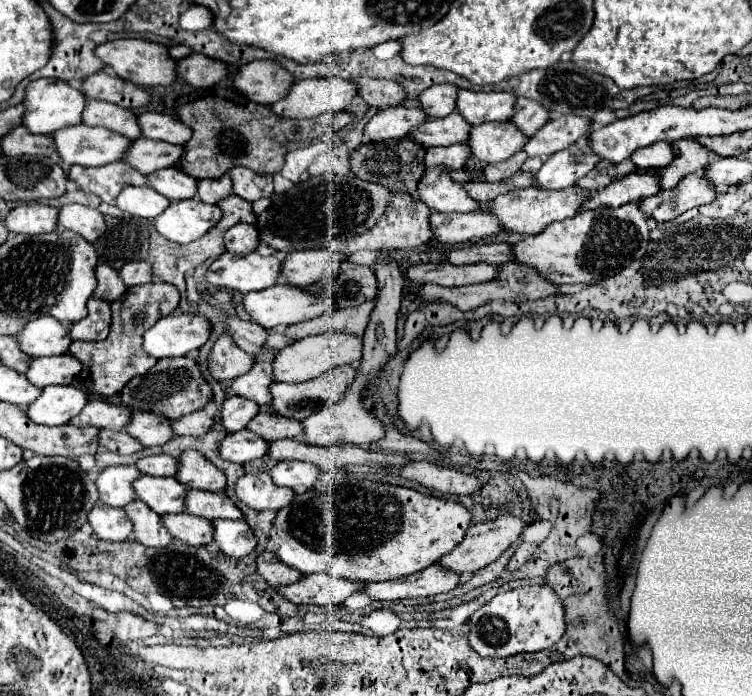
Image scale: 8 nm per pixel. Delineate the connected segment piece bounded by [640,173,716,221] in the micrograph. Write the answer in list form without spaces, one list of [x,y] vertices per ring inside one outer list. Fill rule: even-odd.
[[[692,173],[684,177],[674,189],[660,191],[652,197],[644,197],[640,201],[640,211],[644,211],[656,221],[670,221],[682,215],[684,211],[694,209],[698,205],[706,205],[714,199],[714,187],[710,187],[708,181],[704,181],[702,173]]]

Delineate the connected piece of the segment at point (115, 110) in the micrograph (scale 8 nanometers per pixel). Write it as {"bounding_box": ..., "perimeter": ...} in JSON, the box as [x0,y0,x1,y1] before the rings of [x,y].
{"bounding_box":[82,101,142,141],"perimeter":[[[88,101],[82,113],[82,123],[88,127],[110,129],[114,133],[128,137],[130,141],[142,135],[140,127],[136,125],[136,115],[132,111],[104,101]]]}

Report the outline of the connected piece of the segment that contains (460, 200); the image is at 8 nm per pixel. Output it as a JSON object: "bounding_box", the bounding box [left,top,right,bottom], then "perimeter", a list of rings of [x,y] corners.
{"bounding_box":[418,169,478,213],"perimeter":[[[426,169],[426,173],[418,183],[418,199],[438,213],[472,213],[478,209],[478,203],[464,193],[460,183],[454,183],[450,179],[446,169]]]}

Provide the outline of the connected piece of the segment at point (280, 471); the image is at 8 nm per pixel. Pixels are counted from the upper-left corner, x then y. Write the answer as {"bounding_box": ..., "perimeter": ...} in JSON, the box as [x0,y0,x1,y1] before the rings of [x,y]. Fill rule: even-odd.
{"bounding_box":[270,461,320,489],"perimeter":[[[280,461],[270,471],[270,477],[276,485],[290,489],[298,489],[298,487],[310,489],[316,483],[318,475],[320,471],[314,465],[306,465],[302,461]]]}

